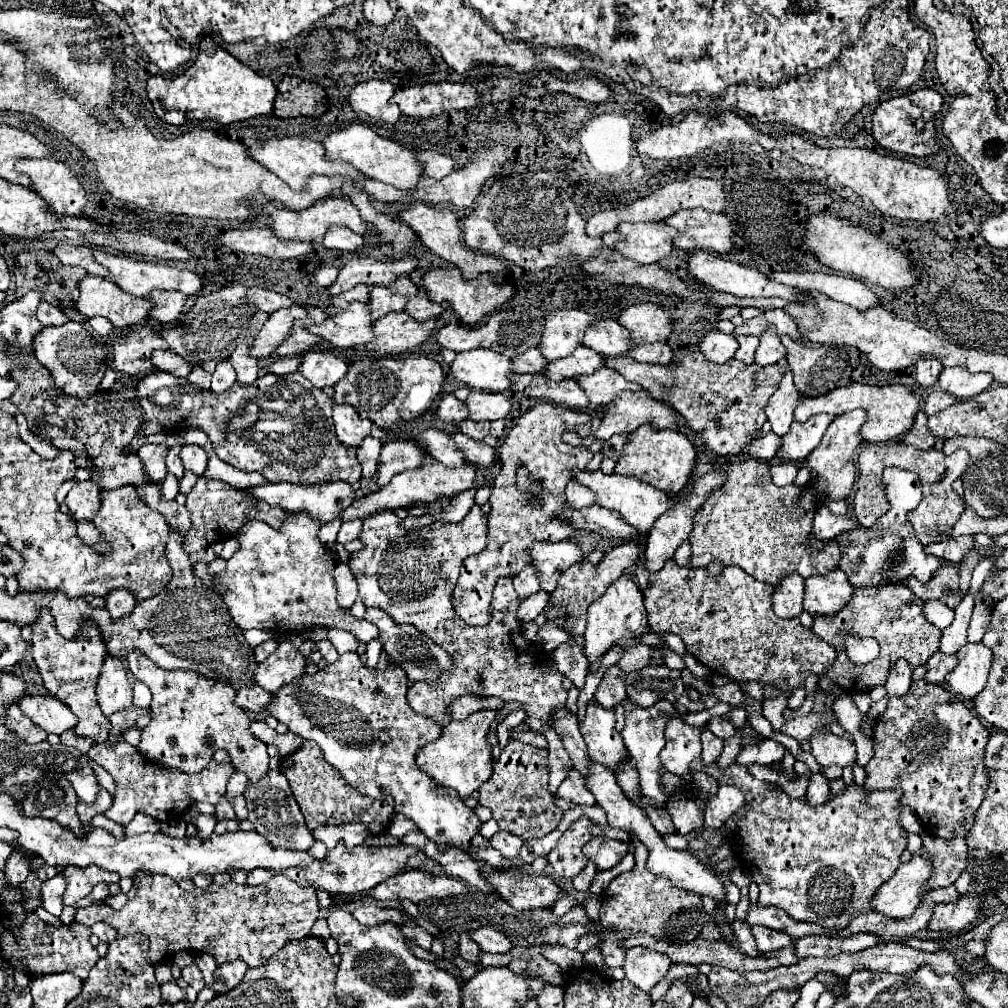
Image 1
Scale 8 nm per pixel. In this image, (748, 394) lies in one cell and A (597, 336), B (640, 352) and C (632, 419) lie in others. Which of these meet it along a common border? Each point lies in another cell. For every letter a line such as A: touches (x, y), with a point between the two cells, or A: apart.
A: touches (617, 357)
B: touches (648, 362)
C: touches (659, 399)

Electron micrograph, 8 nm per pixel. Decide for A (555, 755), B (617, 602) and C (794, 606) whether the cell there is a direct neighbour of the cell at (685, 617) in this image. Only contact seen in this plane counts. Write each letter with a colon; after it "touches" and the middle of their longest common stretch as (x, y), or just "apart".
A: apart
B: touches (644, 605)
C: touches (776, 613)

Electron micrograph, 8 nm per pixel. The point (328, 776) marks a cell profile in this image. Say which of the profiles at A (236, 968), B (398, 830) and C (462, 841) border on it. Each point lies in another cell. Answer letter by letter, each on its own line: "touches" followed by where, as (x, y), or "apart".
A: apart
B: touches (390, 822)
C: touches (347, 780)

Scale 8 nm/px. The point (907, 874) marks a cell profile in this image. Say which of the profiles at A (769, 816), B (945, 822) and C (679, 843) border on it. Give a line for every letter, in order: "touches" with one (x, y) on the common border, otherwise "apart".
A: touches (881, 885)
B: apart
C: apart

